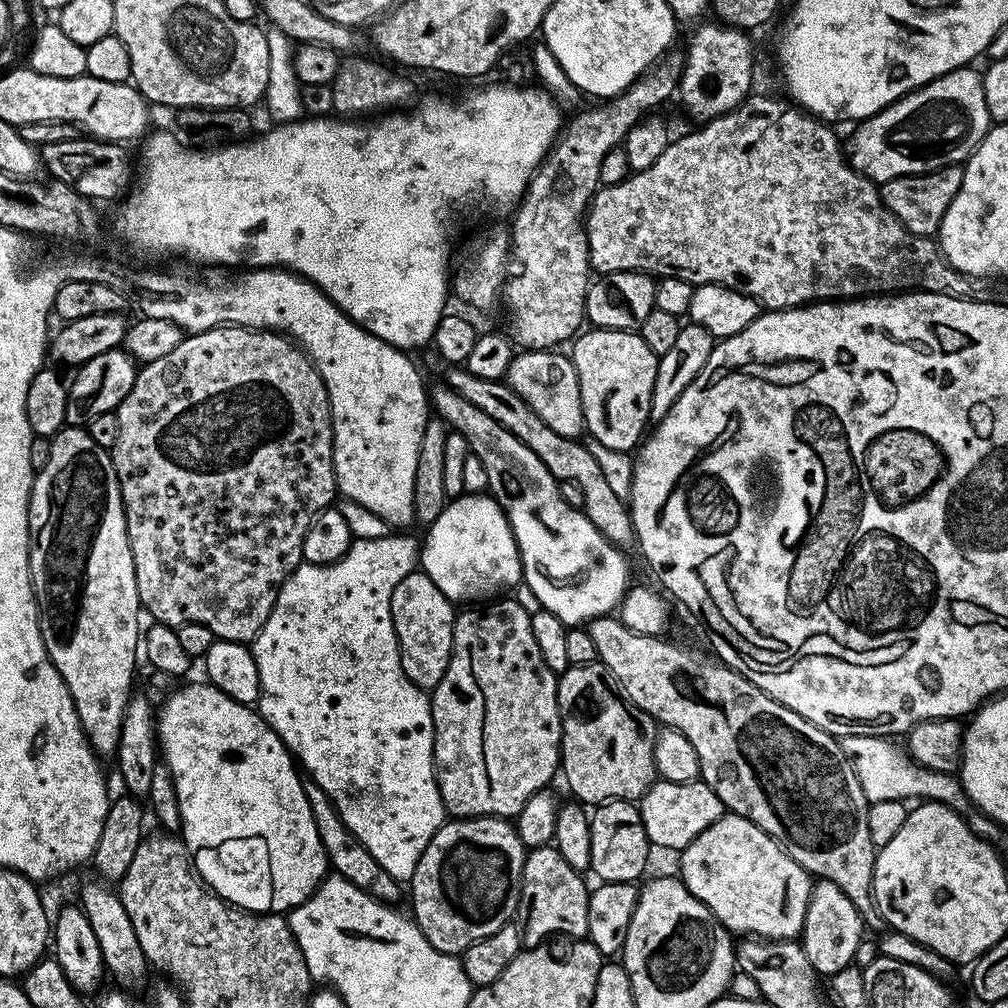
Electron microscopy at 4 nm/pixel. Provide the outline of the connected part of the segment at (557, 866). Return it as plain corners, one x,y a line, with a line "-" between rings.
555,846
534,848
527,853
521,874
518,920
522,925
522,940
528,948
539,948
547,936
565,932
571,938
588,934
588,893
585,877
562,858

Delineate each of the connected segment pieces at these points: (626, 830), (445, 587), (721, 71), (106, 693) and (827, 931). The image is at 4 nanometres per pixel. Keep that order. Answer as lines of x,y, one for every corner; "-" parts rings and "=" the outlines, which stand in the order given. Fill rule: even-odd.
610,800
607,804
599,805
591,813
590,819
591,871
597,872
599,879
609,884
639,881
645,875
644,867
648,864
648,852
650,853
648,835
642,826
639,807
627,800
=
465,494
449,499
442,514
438,514
434,523
427,525
426,532
428,537
422,540
418,560
424,573
434,582
434,586
438,586
438,590
442,590
447,600
460,606
468,606
473,602
491,602
511,593
508,591
516,583
521,583
520,555
516,539
502,506
491,495
=
719,22
711,23
700,24
693,30
678,89
678,101
696,122
707,122
734,110
753,91
749,33
=
65,426
51,437
52,445
50,446
50,458
46,458
46,466
42,466
35,473
32,482
32,493
28,499
28,557
30,558
30,574
32,575
32,589
36,595
36,605
40,611
40,629
42,630
42,642
46,646
49,658
54,662
54,666
58,670
60,677
66,682
66,686
70,690
70,698
74,702
74,710
78,714
78,722
82,726
84,731
84,737
88,740
88,744
92,747
92,751
96,753
97,757
108,758
115,757
118,750
119,739
122,738
122,722
124,721
124,715
126,714
126,706
129,700
134,695
134,689
132,689
132,679
136,676
136,656
138,660
138,649
142,644
142,623
140,624
140,616
142,617
142,609
140,606
140,599
138,598
138,582
134,578
134,558
132,557
132,551
130,550
130,542
128,541
128,527
126,526
126,518
124,517
124,503
122,502
122,494
120,493
120,483
116,477
116,471
112,465
112,457
109,449
98,446
98,442
94,442
94,438
90,438
90,434
84,428
74,428
71,426
=
817,879
812,886
810,906
806,906
804,929
798,937
813,970
824,978
838,974
838,970
846,970
856,959
858,942
865,938
865,922
850,898
833,881

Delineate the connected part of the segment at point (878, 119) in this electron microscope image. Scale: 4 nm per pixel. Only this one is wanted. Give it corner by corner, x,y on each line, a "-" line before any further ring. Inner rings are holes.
965,66
942,74
937,80
906,93
901,100
895,100
867,120
859,121
853,127
856,129
853,130
852,137
846,140
846,159
854,171
862,173
873,182
883,182
899,176
920,176
924,172
936,172
939,168
967,161
990,127
984,77
974,69
975,67

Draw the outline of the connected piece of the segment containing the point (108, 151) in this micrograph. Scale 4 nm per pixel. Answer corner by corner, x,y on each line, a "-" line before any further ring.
81,138
66,142
50,142
39,145
40,162
43,171
58,182
66,182
78,194
87,196
93,202
116,200
129,191
134,180
134,160
128,157
123,143
99,138

